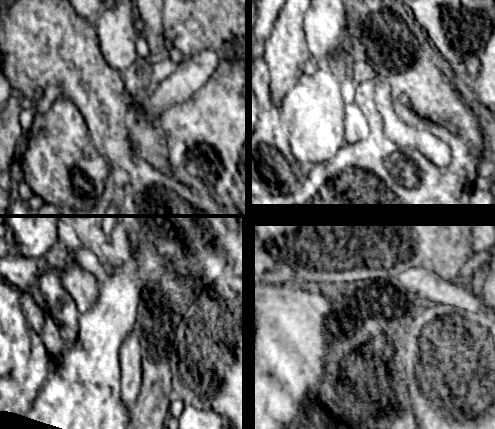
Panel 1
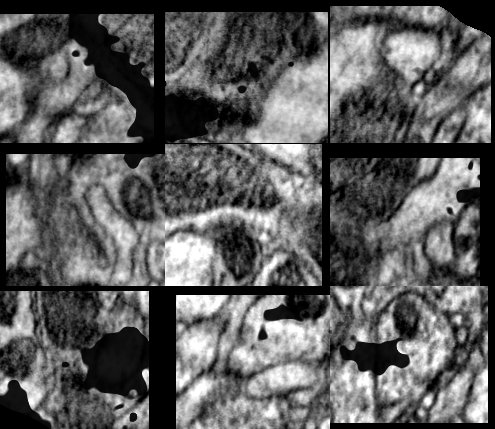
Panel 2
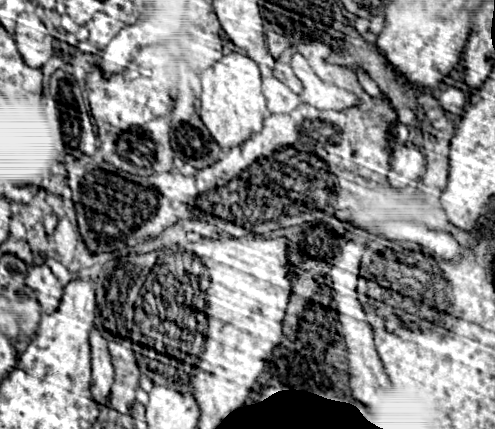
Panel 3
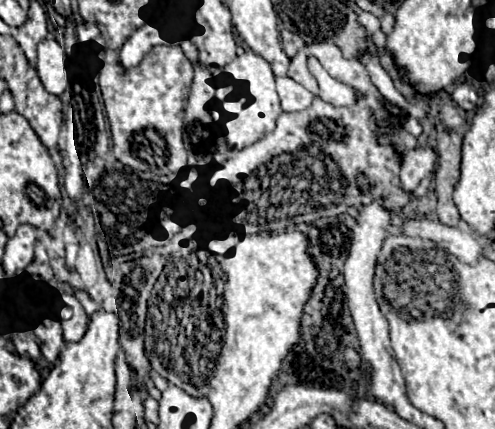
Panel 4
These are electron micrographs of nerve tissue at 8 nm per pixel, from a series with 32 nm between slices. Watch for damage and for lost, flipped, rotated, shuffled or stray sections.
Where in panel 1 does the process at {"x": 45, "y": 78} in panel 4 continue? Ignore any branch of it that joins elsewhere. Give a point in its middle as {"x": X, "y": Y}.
{"x": 116, "y": 32}

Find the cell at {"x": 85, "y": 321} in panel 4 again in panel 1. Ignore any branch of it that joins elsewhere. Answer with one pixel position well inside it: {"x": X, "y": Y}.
{"x": 82, "y": 285}

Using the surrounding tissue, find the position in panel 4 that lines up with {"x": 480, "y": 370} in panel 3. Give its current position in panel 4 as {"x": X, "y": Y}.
{"x": 494, "y": 367}

